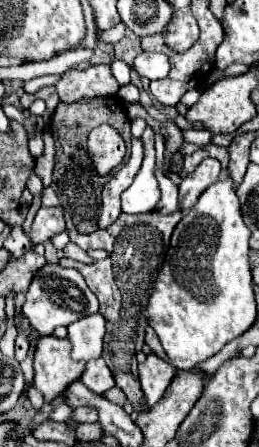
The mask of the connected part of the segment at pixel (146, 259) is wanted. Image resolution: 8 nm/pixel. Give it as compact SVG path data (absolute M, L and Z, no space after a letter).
M157 210L129 216L121 214L113 226L107 226L105 230L91 234L79 234L74 227L71 216L64 211L66 229L69 230L71 242L82 249L107 250L109 256L105 260L99 260L95 264L81 264L69 258L61 258L59 264L65 268L75 268L85 278L91 292L99 298L101 304L101 316L107 320L107 334L105 334L105 350L103 360L107 362L109 370L115 376L115 384L125 392L127 400L133 404L135 412L139 412L139 404L145 404L139 376L137 376L137 360L135 354L141 352L145 344L145 328L149 320L145 318L145 306L149 302L149 294L153 290L153 282L157 278L157 272L165 260L167 240L171 238L175 226L181 220L181 212L163 216Z

